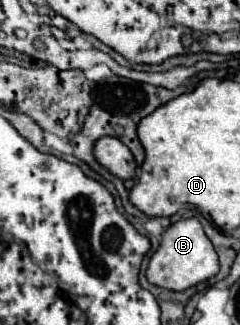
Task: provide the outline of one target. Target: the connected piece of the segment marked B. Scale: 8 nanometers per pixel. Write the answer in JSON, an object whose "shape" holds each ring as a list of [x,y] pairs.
{"shape":[[[183,218],[169,226],[161,238],[157,252],[151,256],[147,266],[147,280],[167,290],[187,290],[199,282],[209,280],[219,272],[219,260],[213,244],[203,232],[197,218]]]}

